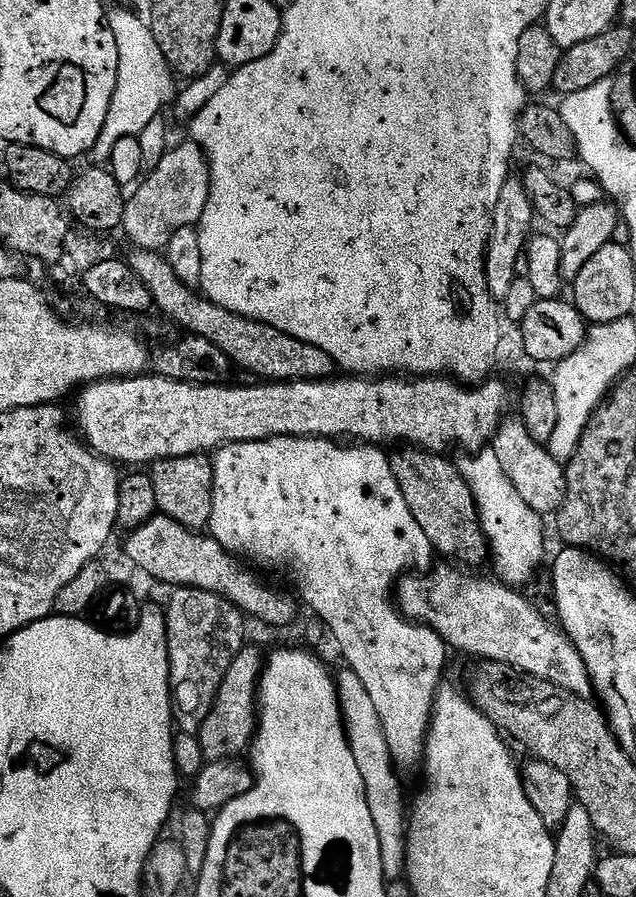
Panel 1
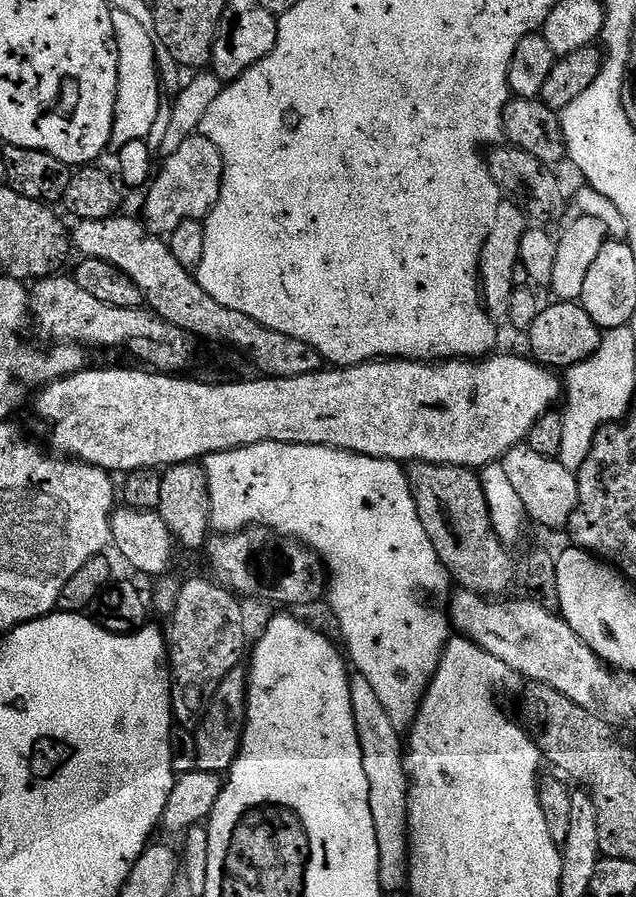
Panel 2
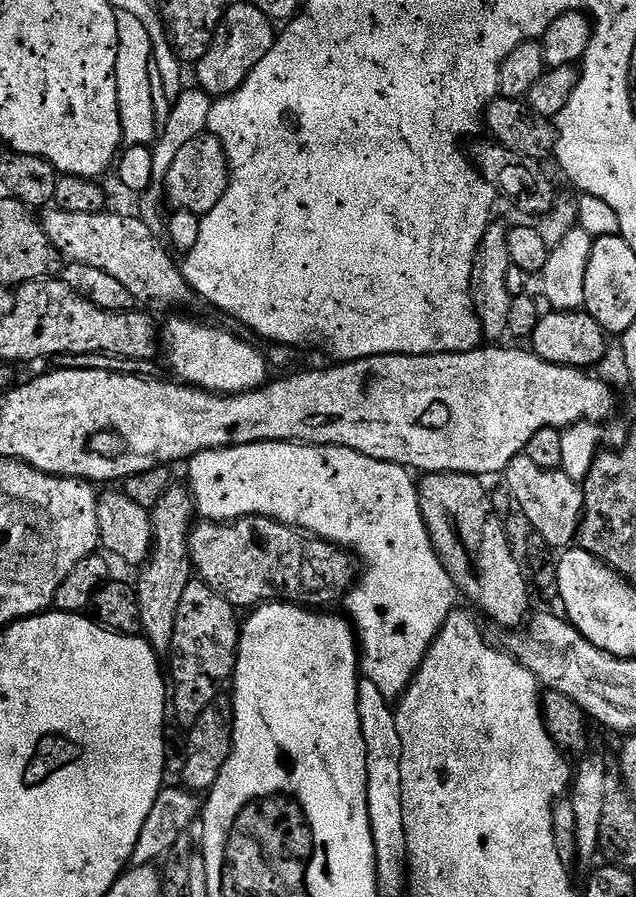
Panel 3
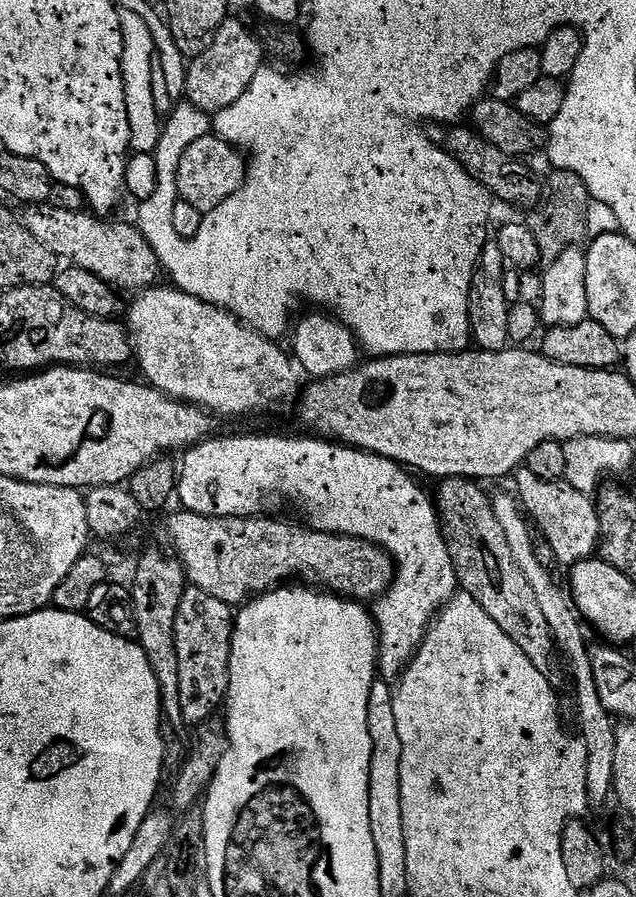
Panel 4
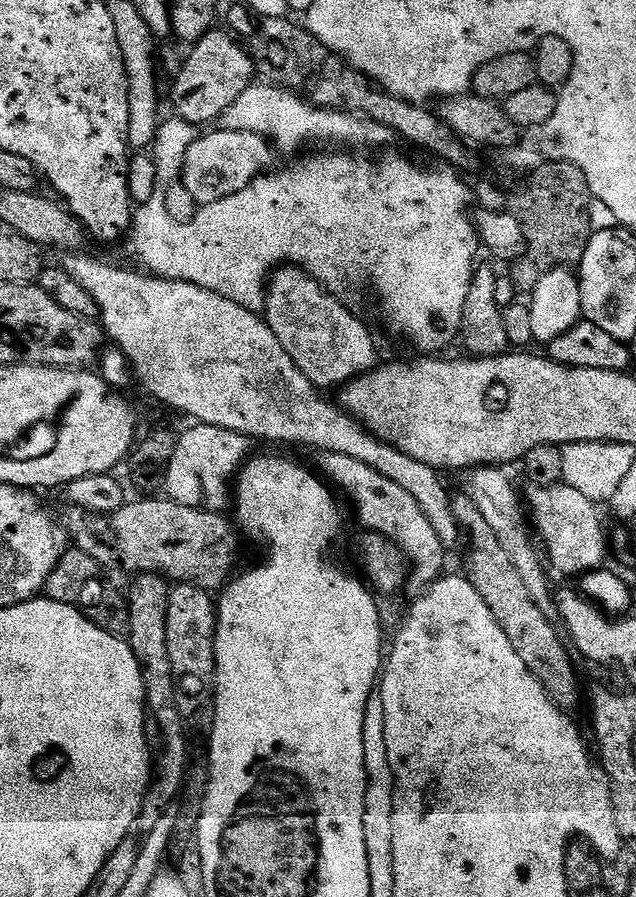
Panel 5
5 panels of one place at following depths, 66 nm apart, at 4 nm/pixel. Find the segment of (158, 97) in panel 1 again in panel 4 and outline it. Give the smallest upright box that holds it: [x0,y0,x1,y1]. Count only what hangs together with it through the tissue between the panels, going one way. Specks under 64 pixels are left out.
[118,8,162,153]

